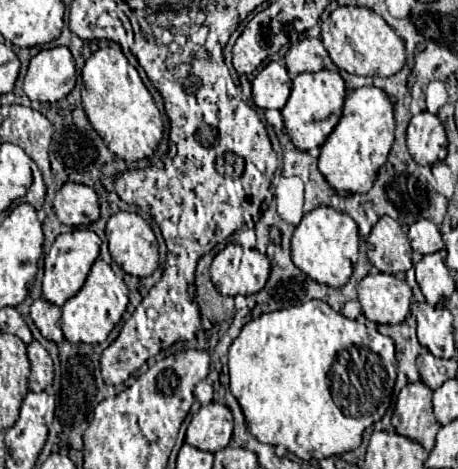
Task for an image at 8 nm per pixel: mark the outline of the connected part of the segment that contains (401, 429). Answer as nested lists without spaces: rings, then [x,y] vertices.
[[[423,382],[407,384],[397,398],[391,424],[397,434],[419,442],[427,452],[435,446],[435,436],[441,424],[437,422],[431,406],[431,388]]]

